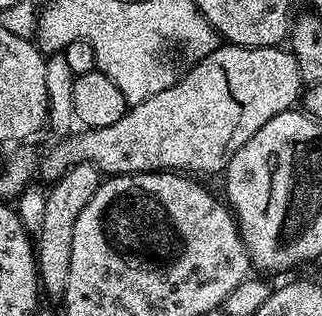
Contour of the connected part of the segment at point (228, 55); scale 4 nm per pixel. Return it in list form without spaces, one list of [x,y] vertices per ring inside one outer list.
[[[221,44],[209,56],[198,59],[187,75],[180,77],[165,92],[157,92],[157,96],[149,96],[149,100],[136,102],[128,109],[117,124],[109,124],[109,128],[87,128],[83,134],[72,133],[63,136],[51,150],[51,155],[44,160],[48,179],[60,178],[69,168],[82,162],[93,164],[100,175],[146,174],[148,172],[195,172],[215,174],[226,171],[229,160],[273,116],[292,109],[300,101],[301,87],[304,85],[301,72],[297,68],[297,60],[290,49],[278,46],[233,46]]]

